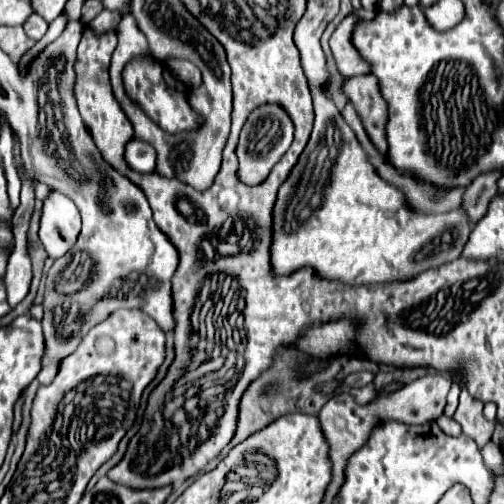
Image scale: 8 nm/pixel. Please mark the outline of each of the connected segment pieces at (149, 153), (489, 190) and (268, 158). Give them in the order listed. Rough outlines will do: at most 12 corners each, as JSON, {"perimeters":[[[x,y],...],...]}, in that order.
{"perimeters":[[[145,140],[125,148],[127,164],[141,174],[155,172],[157,152]],[[501,170],[477,176],[463,206],[471,222],[485,216],[497,194]],[[279,104],[253,110],[237,144],[237,172],[261,184],[293,142]]]}

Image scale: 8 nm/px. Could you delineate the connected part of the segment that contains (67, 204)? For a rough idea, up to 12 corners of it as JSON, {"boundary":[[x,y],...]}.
{"boundary":[[63,194],[45,200],[39,238],[51,258],[77,242],[81,218]]}

